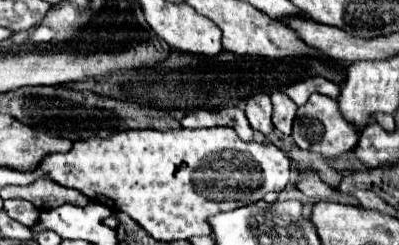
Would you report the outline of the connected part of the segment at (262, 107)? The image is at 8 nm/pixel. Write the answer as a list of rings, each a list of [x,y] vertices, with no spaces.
[[[266,93],[252,95],[250,99],[246,99],[244,111],[246,111],[246,117],[248,117],[252,129],[262,131],[264,135],[272,131],[272,121],[270,121],[272,101],[270,101],[270,95],[266,95]]]

